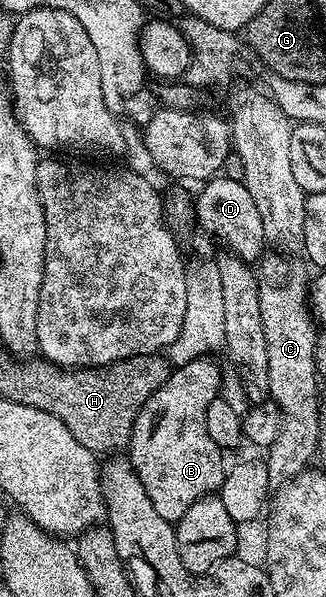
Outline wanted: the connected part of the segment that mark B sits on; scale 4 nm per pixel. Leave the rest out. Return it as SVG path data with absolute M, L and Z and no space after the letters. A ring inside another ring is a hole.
M209 356L193 359L170 373L167 384L155 391L147 404L143 404L127 447L128 460L139 476L155 512L159 512L163 520L174 524L181 519L183 512L187 512L187 508L191 508L191 504L195 504L195 500L208 498L214 492L220 491L221 482L225 479L227 462L221 459L222 447L217 446L211 436L207 436L205 423L207 404L211 404L211 400L220 395L223 375L222 368L217 367L211 359L213 358Z

